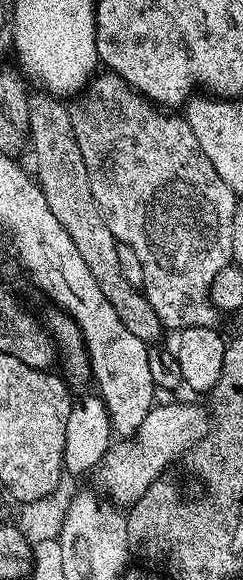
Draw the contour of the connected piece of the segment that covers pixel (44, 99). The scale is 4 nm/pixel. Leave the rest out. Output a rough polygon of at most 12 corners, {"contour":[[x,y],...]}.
{"contour":[[29,94],[36,181],[126,328],[162,334],[118,267],[68,105]]}

